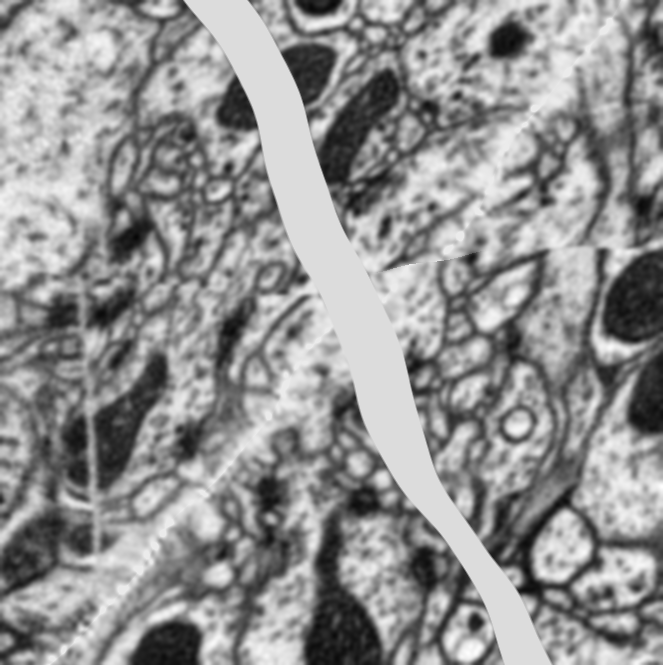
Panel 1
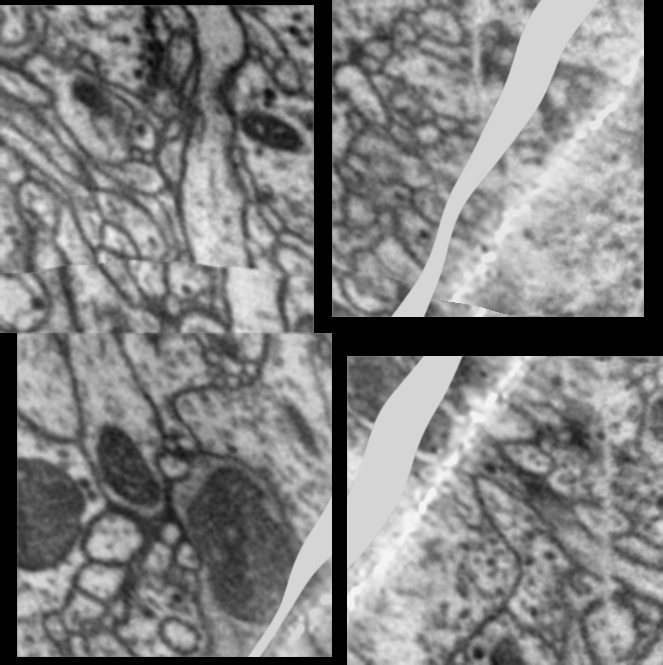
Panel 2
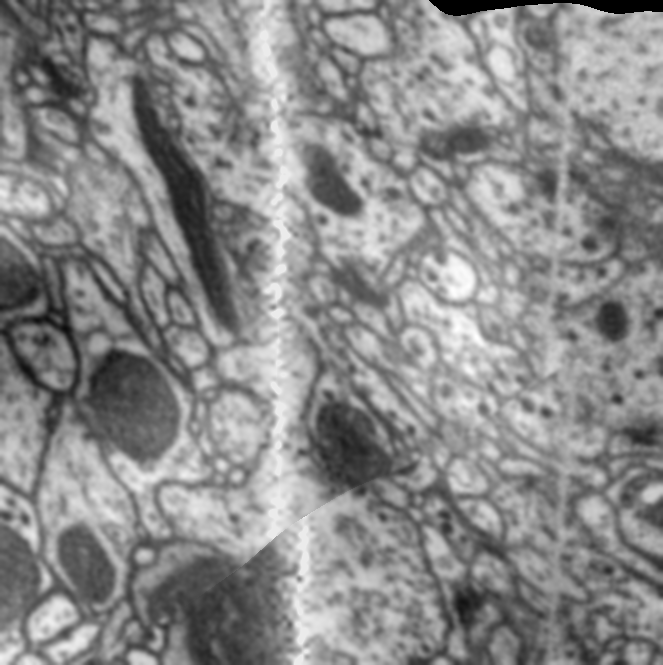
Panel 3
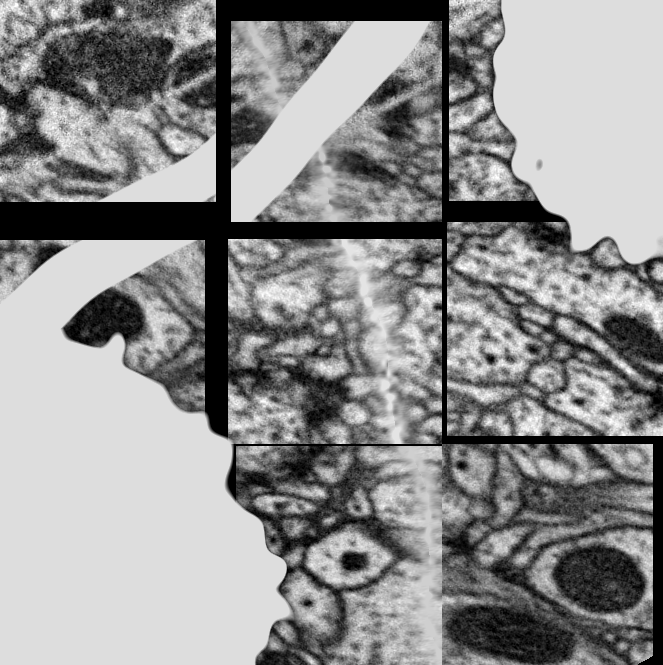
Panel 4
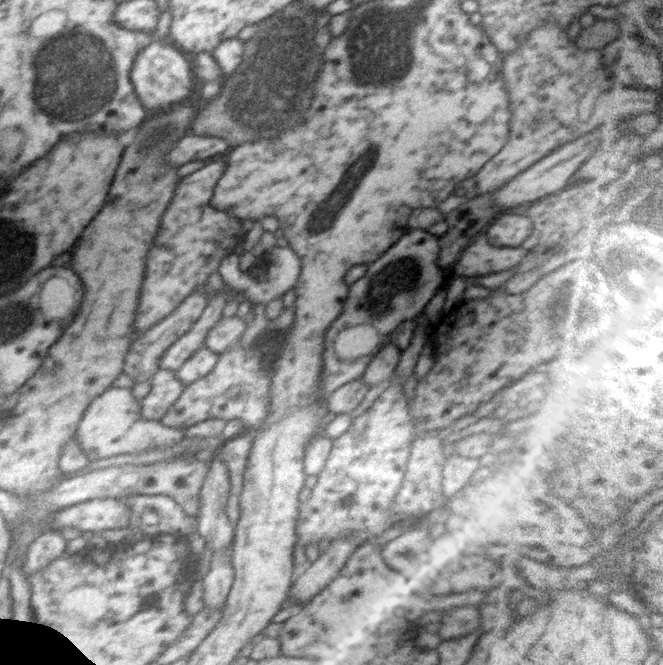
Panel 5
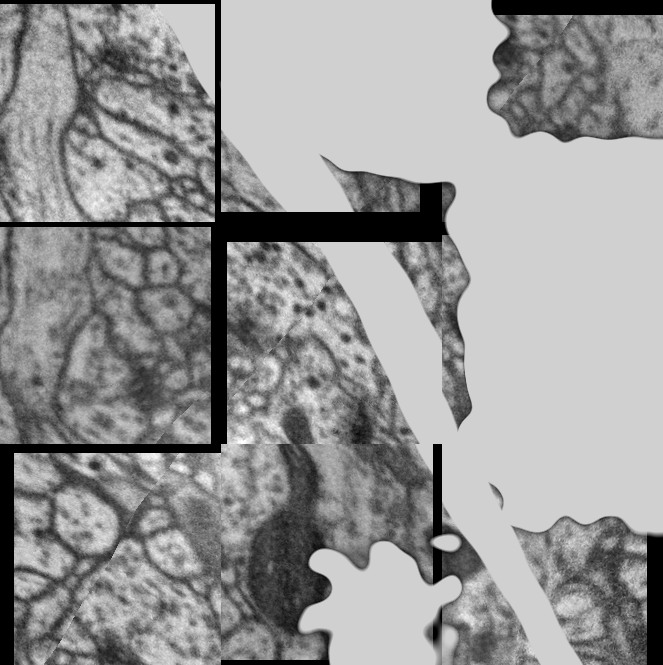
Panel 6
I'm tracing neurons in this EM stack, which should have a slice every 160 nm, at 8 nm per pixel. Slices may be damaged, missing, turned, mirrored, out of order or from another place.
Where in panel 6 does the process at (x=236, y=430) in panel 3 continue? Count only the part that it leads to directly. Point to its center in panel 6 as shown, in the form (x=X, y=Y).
(x=264, y=375)

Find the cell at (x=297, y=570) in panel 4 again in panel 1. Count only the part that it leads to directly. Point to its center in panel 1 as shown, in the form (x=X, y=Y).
(x=621, y=578)

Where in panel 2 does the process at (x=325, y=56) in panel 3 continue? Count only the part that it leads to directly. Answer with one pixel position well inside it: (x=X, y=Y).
(x=256, y=33)

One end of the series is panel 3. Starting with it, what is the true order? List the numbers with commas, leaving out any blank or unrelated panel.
3, 2, 5, 6, 1, 4

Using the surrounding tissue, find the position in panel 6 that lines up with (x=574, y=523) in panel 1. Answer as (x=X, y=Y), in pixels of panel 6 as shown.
(x=72, y=493)

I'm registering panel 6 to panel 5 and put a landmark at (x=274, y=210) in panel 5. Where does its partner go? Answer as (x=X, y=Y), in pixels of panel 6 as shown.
(x=236, y=417)

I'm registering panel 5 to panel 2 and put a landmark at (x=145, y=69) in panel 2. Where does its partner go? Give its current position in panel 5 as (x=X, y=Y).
(x=179, y=556)

